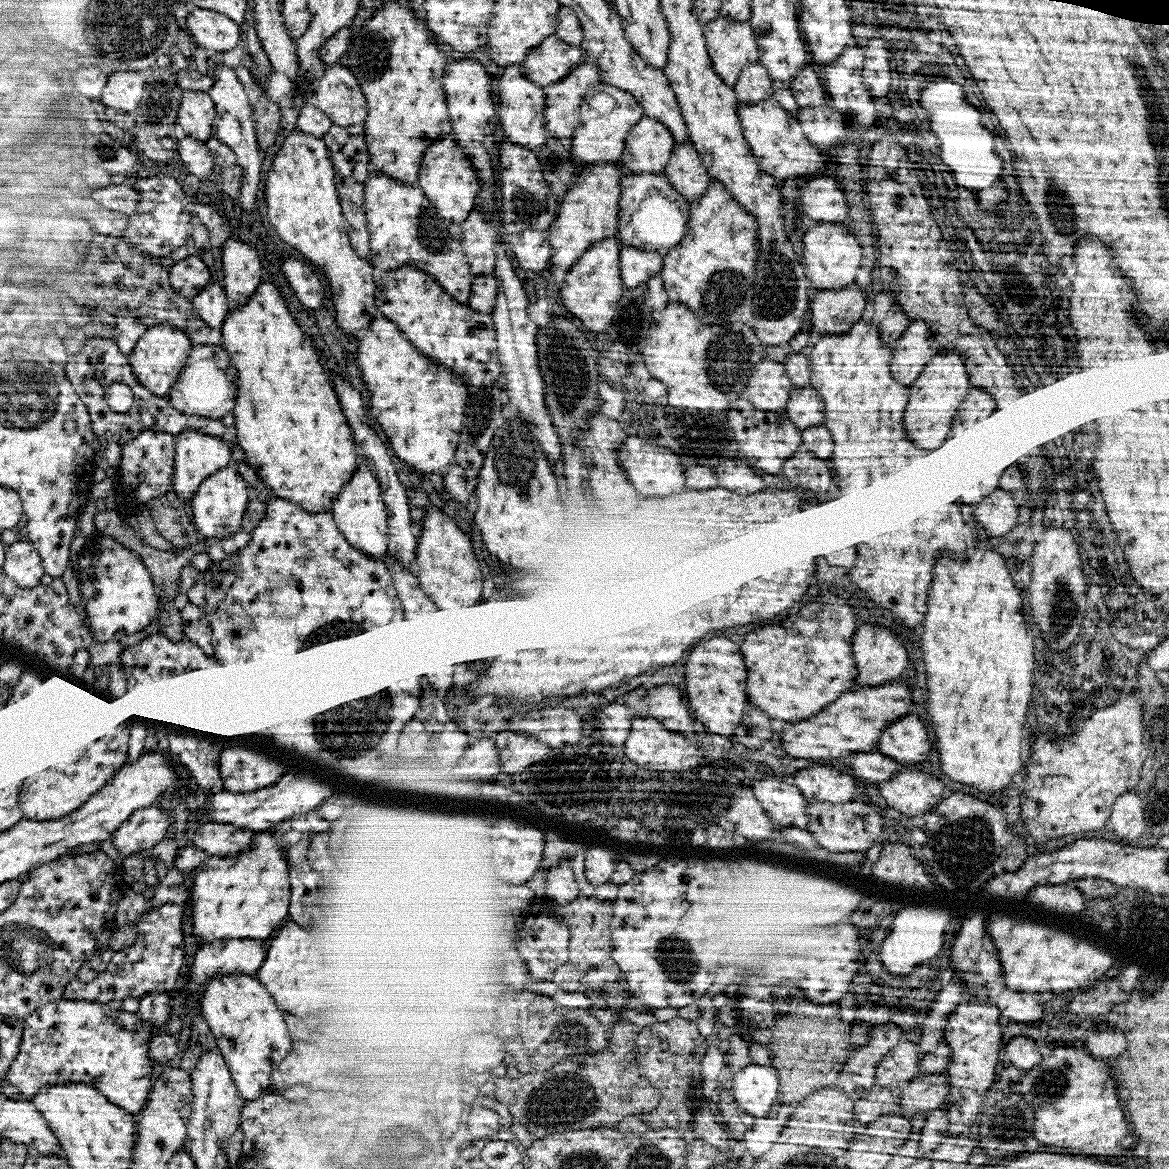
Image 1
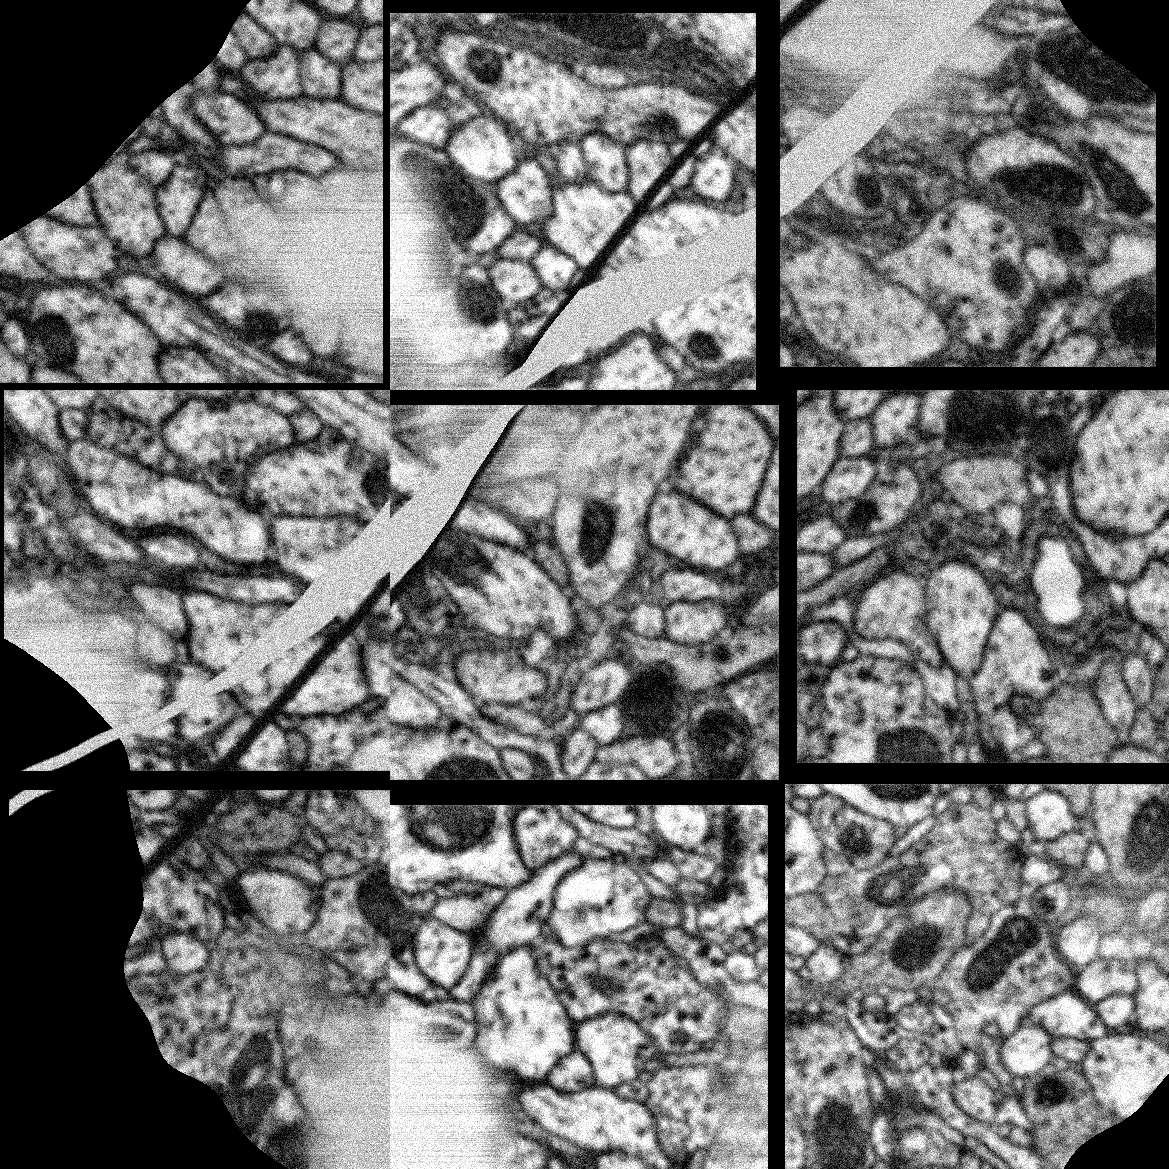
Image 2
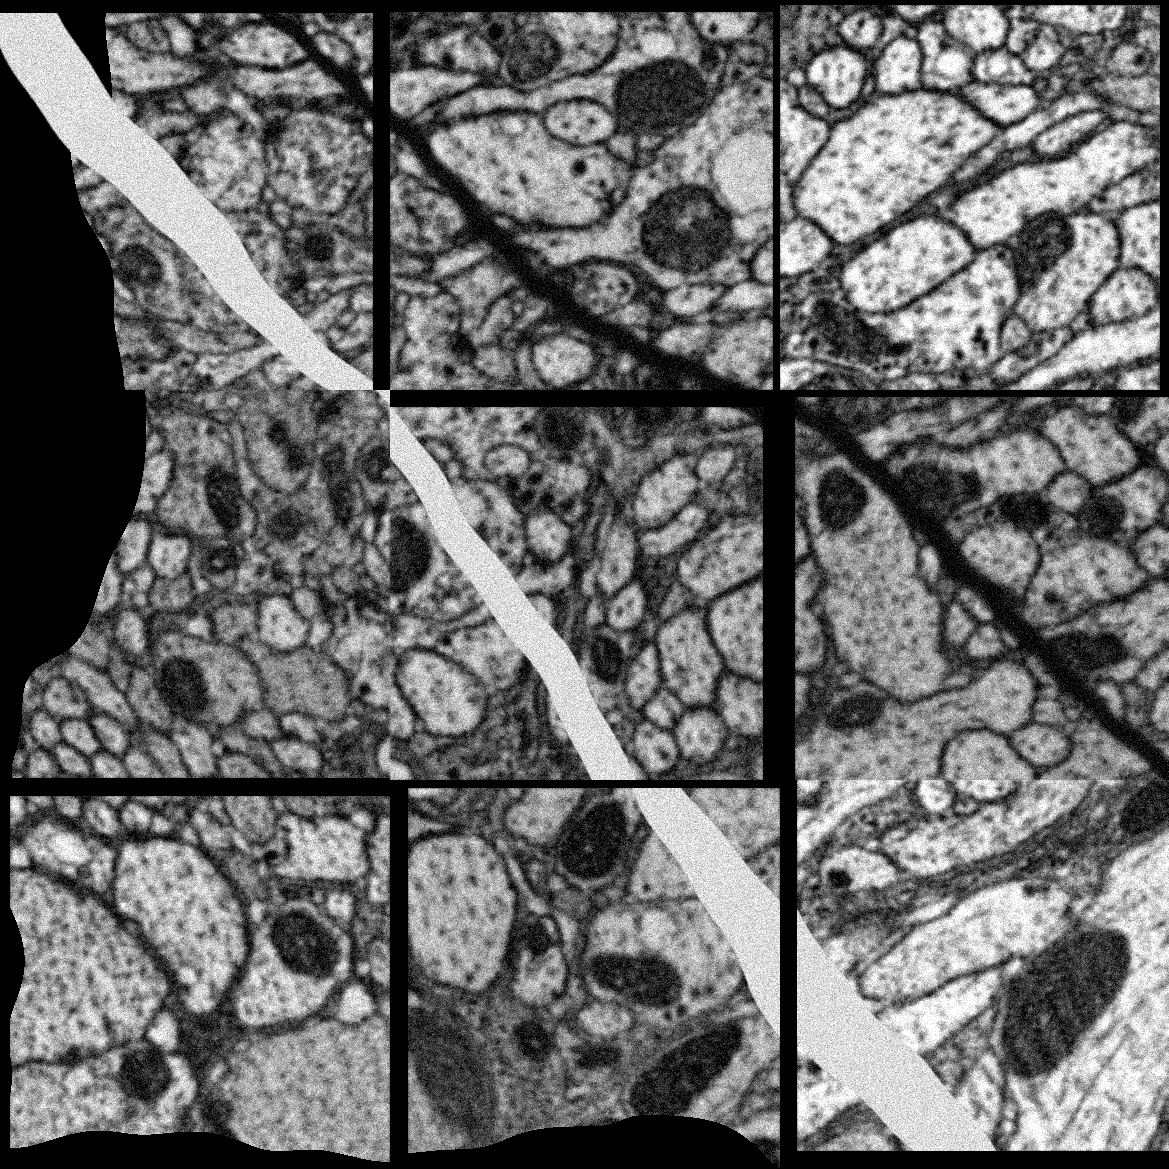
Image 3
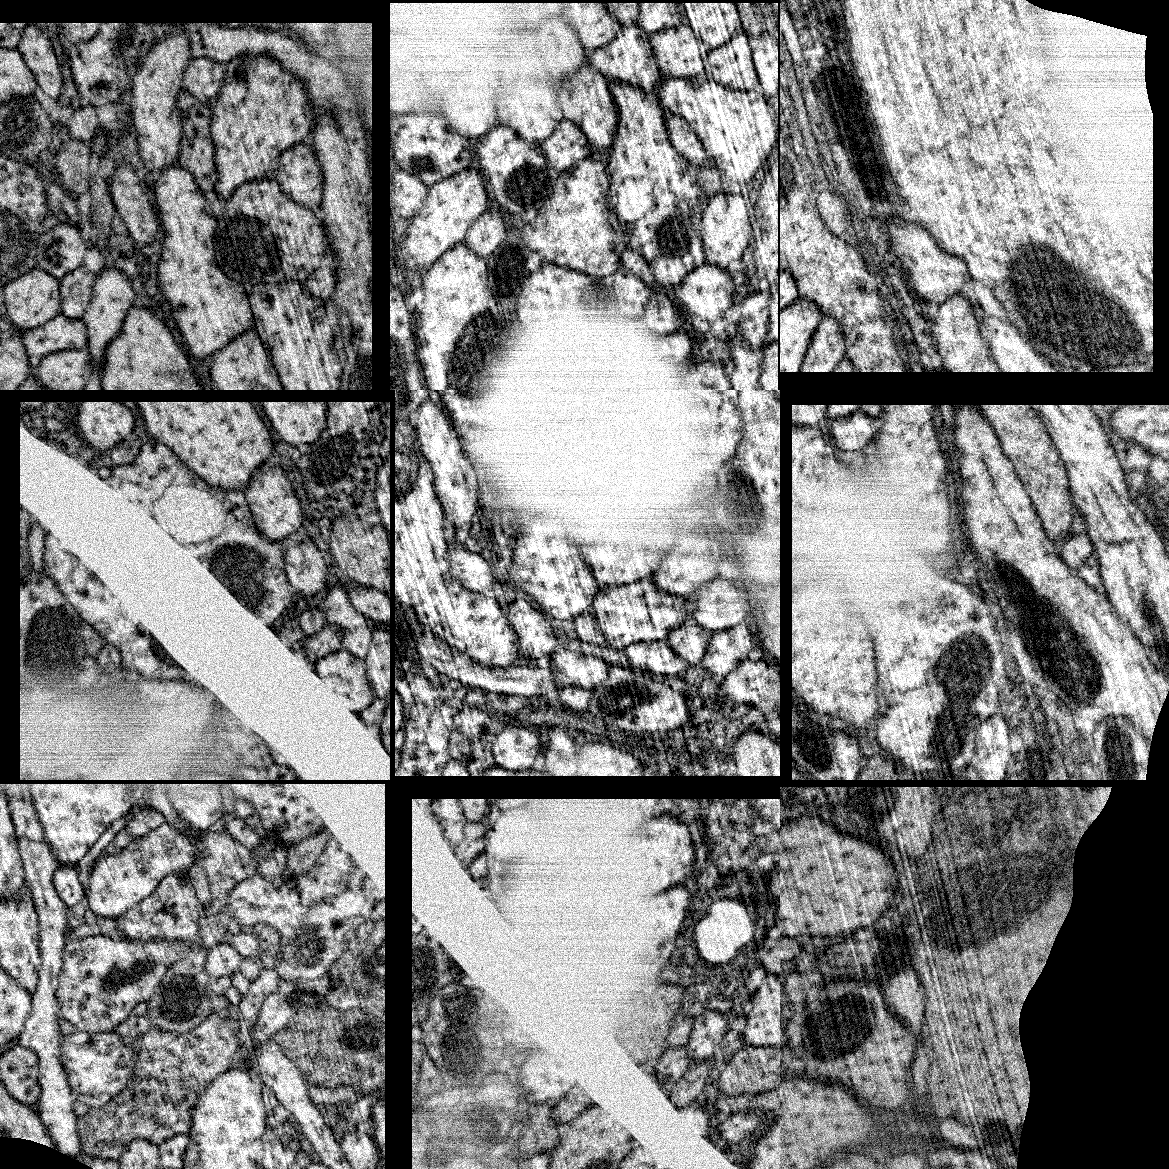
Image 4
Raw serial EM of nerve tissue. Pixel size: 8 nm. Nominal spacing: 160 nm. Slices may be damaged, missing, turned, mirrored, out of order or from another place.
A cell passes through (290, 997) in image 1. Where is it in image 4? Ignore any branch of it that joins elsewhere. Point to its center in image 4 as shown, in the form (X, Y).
(119, 881)

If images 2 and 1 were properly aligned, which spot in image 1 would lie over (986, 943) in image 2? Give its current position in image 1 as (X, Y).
(609, 1144)

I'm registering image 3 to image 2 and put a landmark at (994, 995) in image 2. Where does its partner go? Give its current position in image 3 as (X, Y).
(189, 462)

